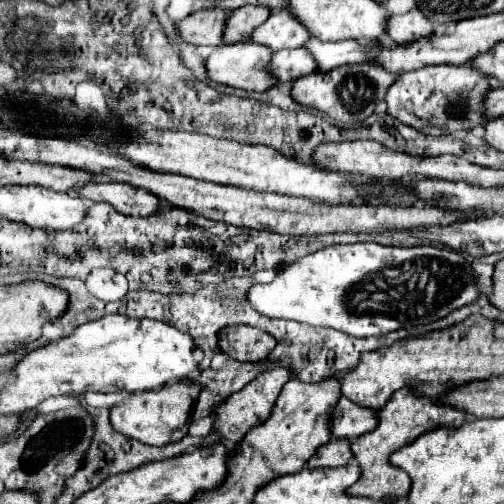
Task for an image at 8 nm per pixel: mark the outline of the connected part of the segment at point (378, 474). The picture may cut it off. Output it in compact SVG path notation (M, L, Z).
M413 388L397 390L397 394L393 394L393 398L379 410L377 428L351 442L351 450L355 454L357 464L361 466L363 474L347 492L353 494L353 496L367 496L367 498L373 498L373 500L405 498L411 490L411 478L407 476L407 472L403 472L401 468L397 468L389 462L391 454L395 450L403 448L405 444L411 444L417 436L421 436L427 430L433 430L441 424L459 428L465 422L467 422L467 414L463 410L457 410L449 404L433 402L433 400L417 394Z

